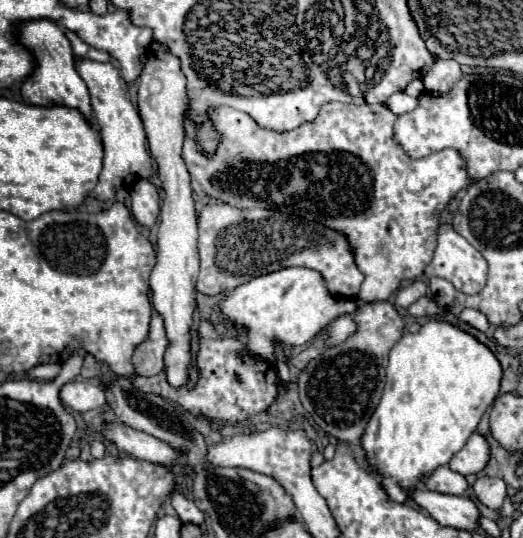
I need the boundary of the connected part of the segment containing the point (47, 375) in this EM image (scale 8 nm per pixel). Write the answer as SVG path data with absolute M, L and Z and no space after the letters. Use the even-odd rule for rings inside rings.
M48 363L48 365L36 365L34 369L28 371L30 379L42 379L42 381L52 381L58 375L58 365Z

